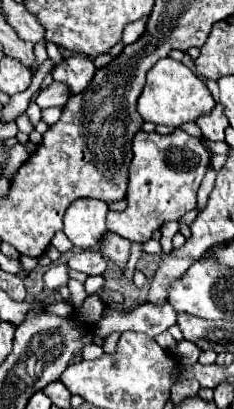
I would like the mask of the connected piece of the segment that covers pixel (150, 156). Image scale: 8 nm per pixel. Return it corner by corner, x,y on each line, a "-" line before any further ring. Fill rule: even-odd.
175,129
169,135
139,131
133,137
133,161
129,167
127,209
107,215
107,229
129,241
149,241
155,229
167,221
179,221
197,205
197,189
205,175
209,153
201,139

